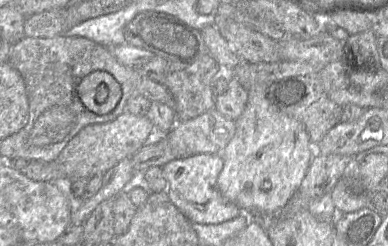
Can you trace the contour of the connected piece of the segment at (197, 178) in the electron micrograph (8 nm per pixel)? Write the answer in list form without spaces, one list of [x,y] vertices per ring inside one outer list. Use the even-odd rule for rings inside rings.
[[[200,153],[176,158],[161,167],[167,181],[166,193],[169,199],[191,222],[219,224],[243,213],[237,205],[227,201],[217,187],[218,175],[223,165],[224,161],[220,154]]]

